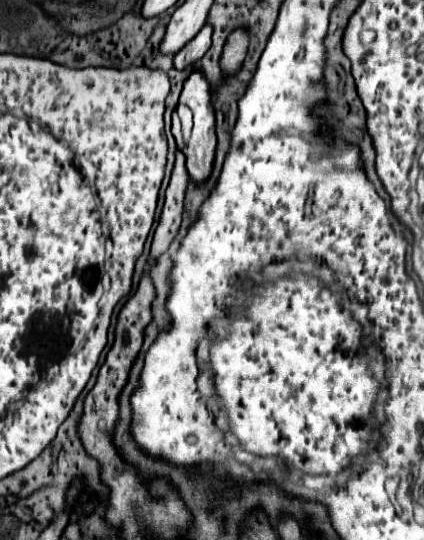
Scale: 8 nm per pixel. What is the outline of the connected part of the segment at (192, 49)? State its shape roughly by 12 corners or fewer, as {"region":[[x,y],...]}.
{"region":[[212,27],[198,31],[196,39],[176,53],[174,67],[184,69],[200,61],[210,49]]}

